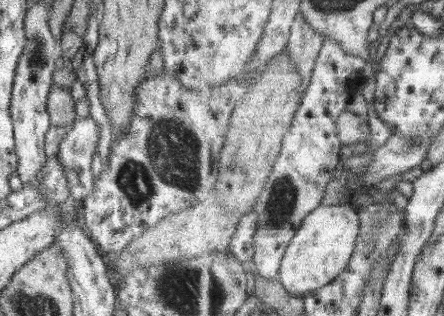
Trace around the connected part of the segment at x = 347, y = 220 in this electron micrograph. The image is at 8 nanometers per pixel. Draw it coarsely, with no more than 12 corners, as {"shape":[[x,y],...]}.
{"shape":[[322,205],[290,245],[280,279],[307,298],[350,268],[354,205]]}

